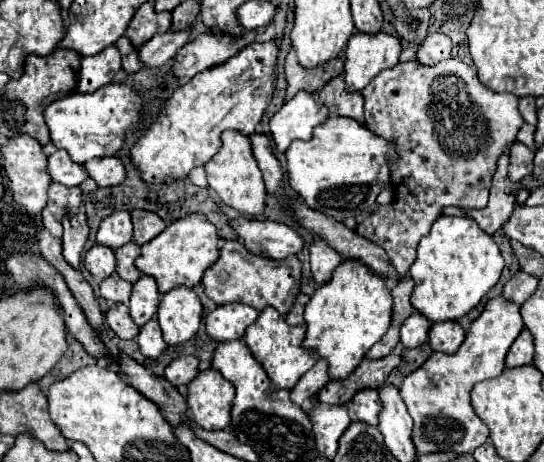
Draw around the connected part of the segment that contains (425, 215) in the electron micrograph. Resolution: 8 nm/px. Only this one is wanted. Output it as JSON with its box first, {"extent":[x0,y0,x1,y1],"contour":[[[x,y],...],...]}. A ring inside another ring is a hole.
{"extent":[356,60,524,274],"contour":[[[410,60],[410,62],[400,62],[396,64],[394,68],[390,70],[384,70],[384,72],[378,72],[372,82],[362,90],[362,96],[364,96],[364,110],[366,110],[366,126],[372,128],[372,132],[376,132],[378,136],[382,138],[388,138],[388,140],[396,140],[398,148],[400,148],[400,160],[396,164],[396,168],[392,168],[392,190],[396,192],[396,202],[390,204],[390,206],[380,206],[368,220],[364,220],[356,232],[376,244],[380,244],[388,256],[392,258],[392,264],[394,268],[398,270],[398,274],[408,274],[408,268],[412,266],[412,262],[416,260],[416,244],[420,242],[420,238],[424,234],[430,232],[430,226],[432,222],[442,214],[442,208],[444,206],[462,206],[462,208],[484,208],[486,202],[488,202],[488,196],[490,196],[490,188],[492,188],[492,174],[496,172],[496,162],[498,158],[506,152],[506,148],[510,148],[514,142],[516,142],[516,136],[518,136],[518,130],[520,126],[524,124],[524,118],[518,110],[518,98],[514,94],[498,94],[498,92],[492,92],[488,90],[486,86],[480,84],[478,76],[476,76],[476,70],[468,64],[464,64],[462,60],[442,60],[434,66],[422,66],[418,60]]]}

